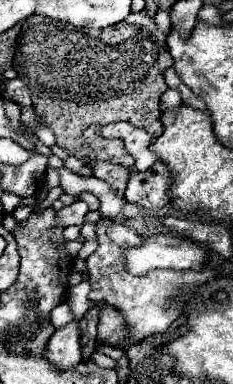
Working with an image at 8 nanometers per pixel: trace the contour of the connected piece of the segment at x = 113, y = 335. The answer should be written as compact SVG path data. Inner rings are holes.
M105 305L99 311L99 325L97 325L97 329L99 329L99 341L111 343L111 345L119 345L125 339L123 317L111 305Z

